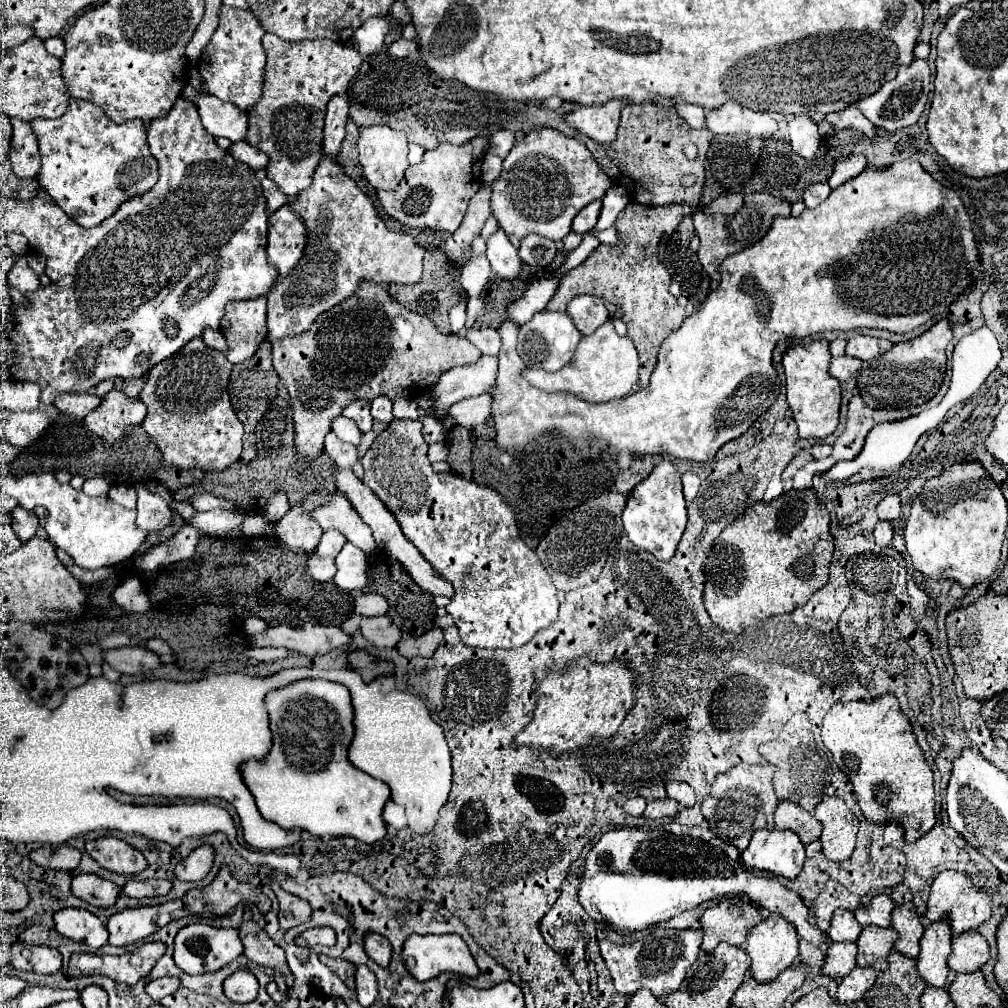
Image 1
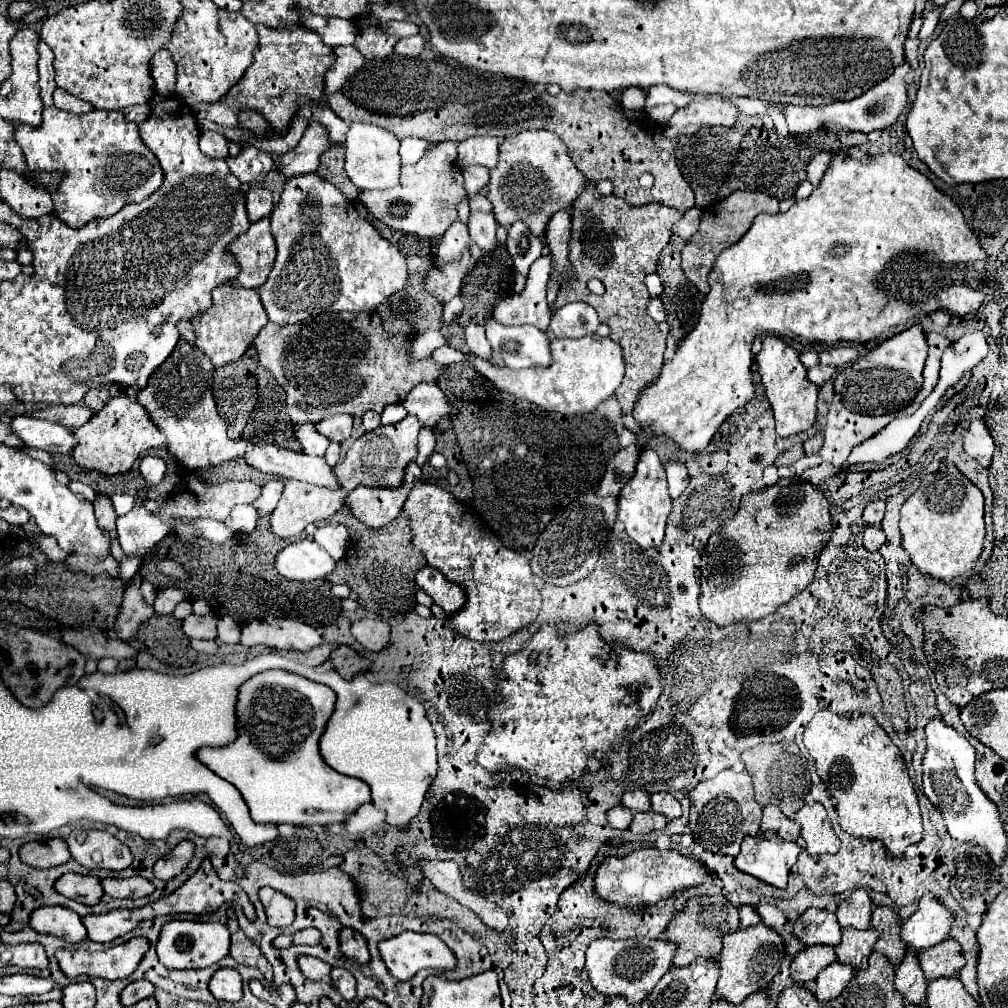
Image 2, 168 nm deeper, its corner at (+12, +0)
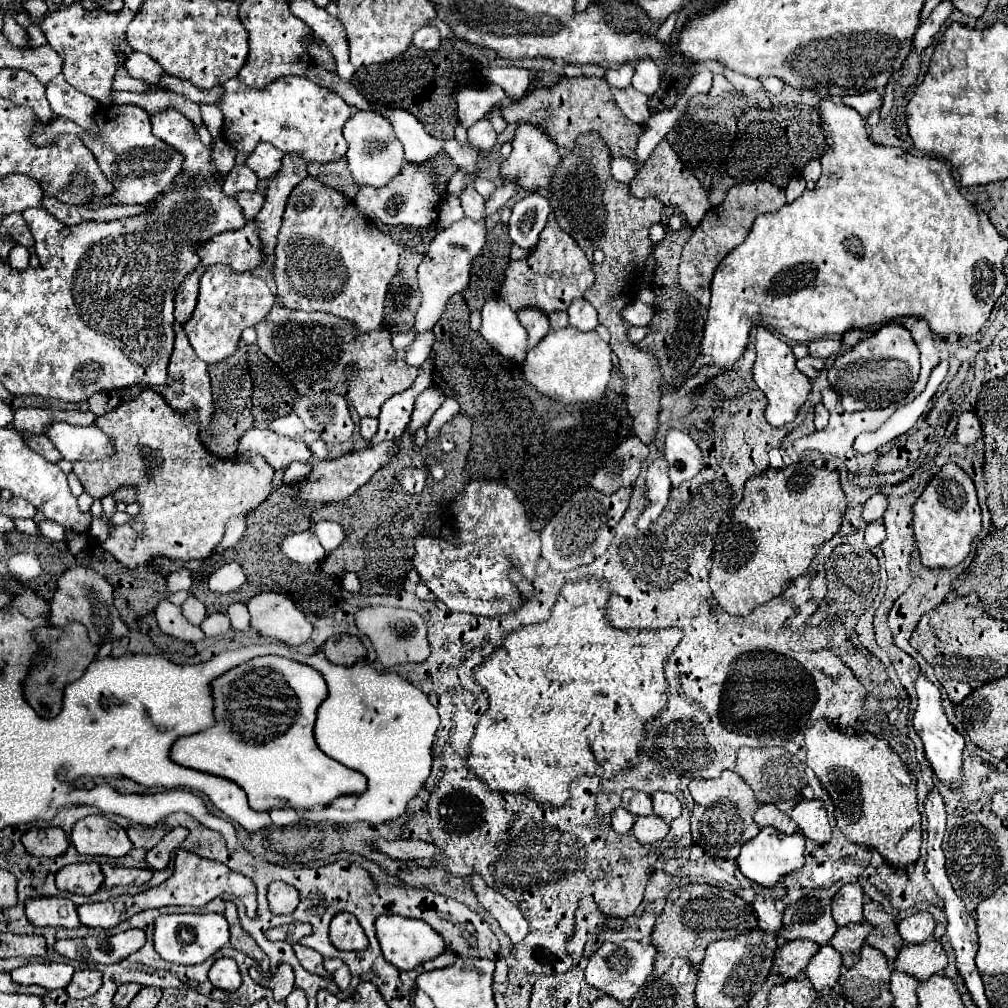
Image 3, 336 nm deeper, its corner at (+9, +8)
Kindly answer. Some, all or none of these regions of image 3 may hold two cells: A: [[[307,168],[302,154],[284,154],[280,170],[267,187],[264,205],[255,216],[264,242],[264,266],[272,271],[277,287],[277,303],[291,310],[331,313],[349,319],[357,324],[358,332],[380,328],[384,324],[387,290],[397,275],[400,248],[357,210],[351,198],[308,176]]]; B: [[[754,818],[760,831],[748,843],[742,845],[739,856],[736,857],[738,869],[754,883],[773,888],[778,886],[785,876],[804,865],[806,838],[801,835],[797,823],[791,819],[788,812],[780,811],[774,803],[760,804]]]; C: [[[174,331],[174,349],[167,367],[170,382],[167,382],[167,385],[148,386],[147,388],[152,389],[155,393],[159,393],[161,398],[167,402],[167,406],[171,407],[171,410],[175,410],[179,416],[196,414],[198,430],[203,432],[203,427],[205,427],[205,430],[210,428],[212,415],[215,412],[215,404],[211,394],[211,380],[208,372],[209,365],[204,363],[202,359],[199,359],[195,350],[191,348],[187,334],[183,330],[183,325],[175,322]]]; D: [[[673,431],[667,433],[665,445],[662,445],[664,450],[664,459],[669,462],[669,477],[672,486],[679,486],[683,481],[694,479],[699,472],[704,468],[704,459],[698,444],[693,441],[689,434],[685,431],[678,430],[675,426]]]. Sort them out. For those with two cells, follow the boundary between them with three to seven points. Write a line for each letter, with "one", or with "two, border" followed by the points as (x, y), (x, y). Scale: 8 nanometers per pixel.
A: two, border (307, 175), (287, 197), (281, 217), (281, 224), (275, 235), (271, 270)
B: two, border (760, 828), (769, 825), (785, 834), (798, 831)
C: one
D: one

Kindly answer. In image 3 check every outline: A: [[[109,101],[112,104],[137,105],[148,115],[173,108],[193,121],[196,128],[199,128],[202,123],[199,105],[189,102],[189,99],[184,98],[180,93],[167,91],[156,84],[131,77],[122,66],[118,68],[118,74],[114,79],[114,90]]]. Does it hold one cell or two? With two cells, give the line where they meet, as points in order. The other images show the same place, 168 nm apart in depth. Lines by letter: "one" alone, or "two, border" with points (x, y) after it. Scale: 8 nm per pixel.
A: two, border (162, 88), (150, 92), (114, 90)

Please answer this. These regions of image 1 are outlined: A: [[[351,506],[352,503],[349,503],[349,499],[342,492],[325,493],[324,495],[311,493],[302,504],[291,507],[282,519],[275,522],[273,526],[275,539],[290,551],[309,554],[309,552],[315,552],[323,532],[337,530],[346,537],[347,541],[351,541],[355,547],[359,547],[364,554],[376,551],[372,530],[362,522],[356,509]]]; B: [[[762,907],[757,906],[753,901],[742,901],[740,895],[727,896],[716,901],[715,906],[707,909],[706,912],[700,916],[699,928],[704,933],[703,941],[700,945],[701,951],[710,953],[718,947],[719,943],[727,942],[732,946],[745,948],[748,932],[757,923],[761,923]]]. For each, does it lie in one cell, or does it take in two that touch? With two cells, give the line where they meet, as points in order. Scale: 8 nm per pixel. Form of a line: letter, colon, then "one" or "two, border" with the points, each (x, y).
A: two, border (332, 494), (321, 505), (312, 508), (307, 513), (323, 531)
B: one

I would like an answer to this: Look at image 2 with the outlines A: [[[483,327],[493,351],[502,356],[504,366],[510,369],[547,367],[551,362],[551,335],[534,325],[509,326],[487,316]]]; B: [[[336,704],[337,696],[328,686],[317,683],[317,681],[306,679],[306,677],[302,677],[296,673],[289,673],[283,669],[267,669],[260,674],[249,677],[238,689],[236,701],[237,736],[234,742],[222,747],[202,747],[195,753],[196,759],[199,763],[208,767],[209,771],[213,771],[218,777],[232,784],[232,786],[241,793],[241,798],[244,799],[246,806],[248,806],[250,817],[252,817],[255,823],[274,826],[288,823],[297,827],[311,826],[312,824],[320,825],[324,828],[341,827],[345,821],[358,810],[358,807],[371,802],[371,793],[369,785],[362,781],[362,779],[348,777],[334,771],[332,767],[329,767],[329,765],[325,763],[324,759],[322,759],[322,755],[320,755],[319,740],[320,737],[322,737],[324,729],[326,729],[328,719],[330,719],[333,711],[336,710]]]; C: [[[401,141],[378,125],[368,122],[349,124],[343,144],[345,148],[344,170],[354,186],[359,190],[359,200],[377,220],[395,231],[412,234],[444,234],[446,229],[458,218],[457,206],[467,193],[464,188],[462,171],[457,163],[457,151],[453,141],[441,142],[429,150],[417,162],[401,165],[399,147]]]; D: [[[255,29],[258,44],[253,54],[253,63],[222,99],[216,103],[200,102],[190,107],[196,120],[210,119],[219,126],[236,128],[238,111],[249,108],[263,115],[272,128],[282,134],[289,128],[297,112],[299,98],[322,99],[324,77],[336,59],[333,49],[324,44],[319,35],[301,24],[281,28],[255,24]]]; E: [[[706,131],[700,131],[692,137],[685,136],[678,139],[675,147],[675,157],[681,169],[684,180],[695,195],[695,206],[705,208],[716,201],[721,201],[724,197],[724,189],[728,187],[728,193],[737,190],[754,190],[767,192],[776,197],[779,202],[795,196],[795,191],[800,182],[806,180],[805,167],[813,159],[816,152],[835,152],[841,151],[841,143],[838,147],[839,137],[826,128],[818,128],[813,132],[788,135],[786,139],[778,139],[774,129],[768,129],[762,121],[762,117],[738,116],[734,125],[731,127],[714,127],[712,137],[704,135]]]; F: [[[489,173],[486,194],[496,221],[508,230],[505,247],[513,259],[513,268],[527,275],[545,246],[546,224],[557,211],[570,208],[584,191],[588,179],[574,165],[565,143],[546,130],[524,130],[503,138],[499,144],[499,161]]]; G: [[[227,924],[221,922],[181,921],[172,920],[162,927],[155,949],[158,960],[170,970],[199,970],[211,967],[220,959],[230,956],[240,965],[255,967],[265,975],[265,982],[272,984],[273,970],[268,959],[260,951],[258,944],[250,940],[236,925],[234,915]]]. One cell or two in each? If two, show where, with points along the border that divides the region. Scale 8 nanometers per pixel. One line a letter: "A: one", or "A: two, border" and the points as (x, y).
A: one
B: one
C: two, border (401, 165), (398, 181), (393, 187), (364, 189), (359, 192)
D: one
E: one
F: two, border (507, 228), (516, 220), (521, 220), (542, 240)
G: two, border (227, 923), (230, 935), (229, 955)

